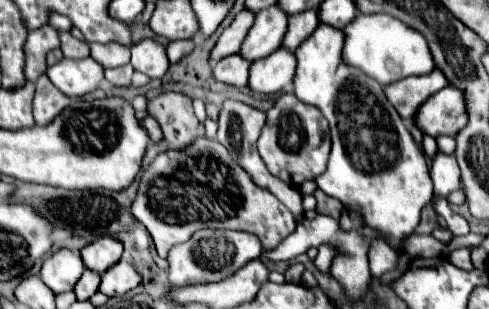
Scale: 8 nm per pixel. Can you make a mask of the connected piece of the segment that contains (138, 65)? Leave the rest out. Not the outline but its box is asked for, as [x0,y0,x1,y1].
[131,40,169,78]

